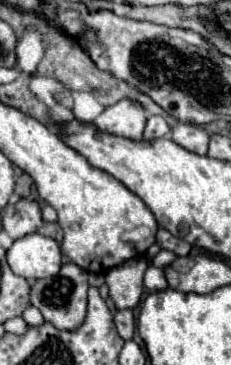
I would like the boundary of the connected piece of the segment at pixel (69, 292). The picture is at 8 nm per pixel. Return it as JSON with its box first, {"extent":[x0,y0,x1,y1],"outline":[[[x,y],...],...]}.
{"extent":[29,263,87,329],"outline":[[[65,263],[59,275],[49,279],[39,279],[31,283],[29,303],[37,307],[45,321],[55,325],[57,329],[75,329],[83,323],[87,313],[87,271],[79,269],[75,263]]]}

